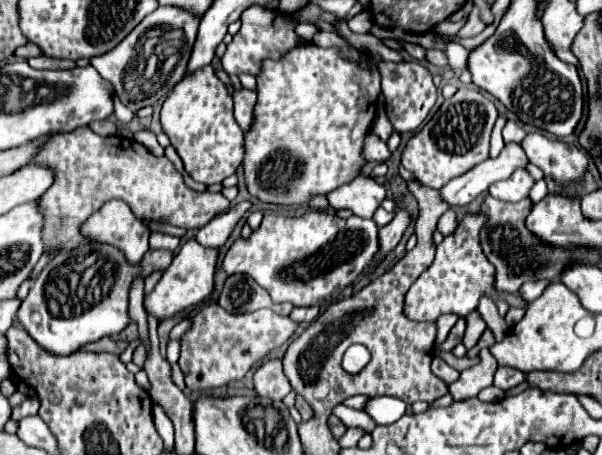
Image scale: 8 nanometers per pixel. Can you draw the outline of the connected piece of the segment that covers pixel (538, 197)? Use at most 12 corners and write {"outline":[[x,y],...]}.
{"outline":[[544,179],[530,189],[530,201],[536,205],[548,195]]}

